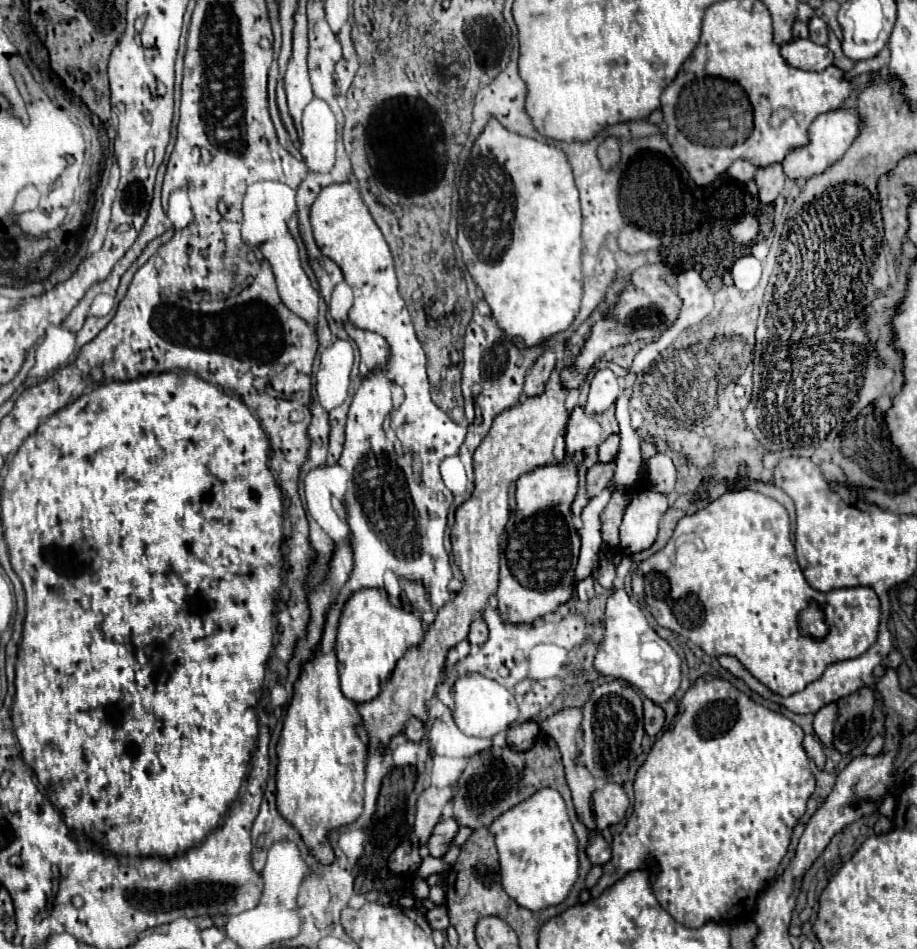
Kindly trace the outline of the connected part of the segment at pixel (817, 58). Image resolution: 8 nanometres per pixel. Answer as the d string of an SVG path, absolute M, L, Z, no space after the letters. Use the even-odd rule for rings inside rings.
M802 38L792 40L792 44L784 44L780 52L794 68L802 70L820 72L832 66L834 62L834 54L826 46L818 46L812 40L802 40Z

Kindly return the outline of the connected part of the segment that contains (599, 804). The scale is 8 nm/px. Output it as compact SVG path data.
M606 782L604 786L596 788L592 794L592 810L594 810L594 820L598 830L618 824L628 810L628 798L622 786Z

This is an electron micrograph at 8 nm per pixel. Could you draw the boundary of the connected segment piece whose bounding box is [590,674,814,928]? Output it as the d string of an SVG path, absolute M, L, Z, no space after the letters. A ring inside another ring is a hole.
M710 674L700 676L690 686L690 690L684 694L684 698L680 700L678 714L676 714L676 718L672 722L672 728L668 728L662 734L662 738L654 742L646 762L642 764L642 768L636 774L636 780L633 783L636 802L633 803L632 818L626 822L626 828L620 832L620 836L614 838L614 842L612 842L612 860L602 866L604 874L602 874L600 882L590 890L592 898L598 898L606 888L610 888L618 880L622 880L632 870L648 870L650 874L656 876L656 878L650 878L650 884L652 884L652 890L654 890L660 906L666 912L670 912L670 916L676 922L688 926L688 928L700 928L706 922L718 922L718 924L728 924L730 926L730 924L750 920L754 910L756 910L756 900L768 888L768 884L774 880L778 864L782 862L782 858L788 852L794 826L798 824L798 820L806 812L806 802L814 792L814 776L810 772L810 762L808 762L808 756L806 756L806 752L802 748L802 740L804 740L802 728L798 724L794 724L790 718L786 718L784 714L778 714L778 712L774 712L770 708L764 708L762 704L748 698L744 692L740 692L736 686L732 686L724 678L716 678L716 676L710 676Z

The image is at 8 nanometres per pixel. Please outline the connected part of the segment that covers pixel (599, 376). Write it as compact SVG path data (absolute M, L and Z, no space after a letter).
M610 368L598 370L590 382L586 412L588 414L606 412L616 402L618 394L620 394L620 386L618 386L618 378L614 376L614 372Z

